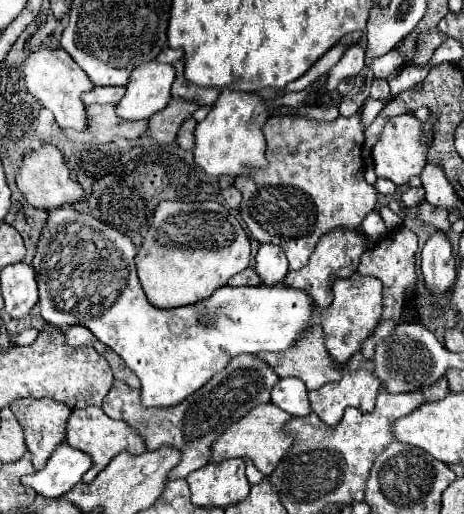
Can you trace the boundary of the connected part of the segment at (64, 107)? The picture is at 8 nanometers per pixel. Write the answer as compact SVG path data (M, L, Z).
M39 48L29 54L25 60L25 84L27 90L47 108L53 112L55 122L61 130L87 130L87 106L81 100L81 94L89 92L95 88L95 84L89 80L89 76L63 52L61 48L49 50L49 48Z

